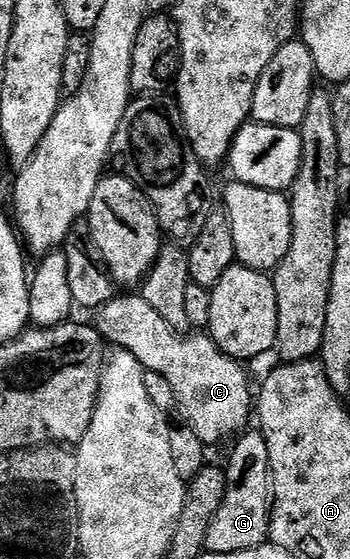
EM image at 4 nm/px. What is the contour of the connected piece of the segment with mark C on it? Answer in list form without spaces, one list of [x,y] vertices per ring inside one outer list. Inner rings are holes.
[[[121,293],[95,311],[94,325],[100,337],[105,343],[133,354],[144,365],[149,375],[160,374],[161,380],[172,389],[172,394],[176,397],[189,428],[192,429],[191,433],[198,440],[202,440],[205,447],[212,448],[219,442],[227,443],[235,439],[249,425],[248,417],[253,417],[254,414],[254,390],[253,387],[252,390],[248,387],[245,367],[236,359],[227,358],[207,333],[192,332],[185,336],[181,331],[170,328],[170,324],[166,324],[166,320],[162,320],[162,316],[158,316],[158,312],[150,308],[150,304],[146,304],[143,296],[136,295],[135,298],[132,294],[135,293]]]

